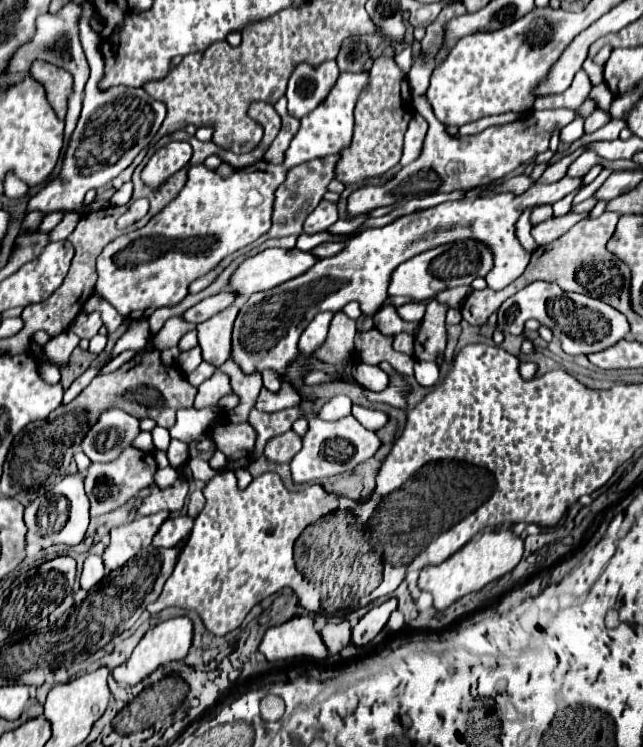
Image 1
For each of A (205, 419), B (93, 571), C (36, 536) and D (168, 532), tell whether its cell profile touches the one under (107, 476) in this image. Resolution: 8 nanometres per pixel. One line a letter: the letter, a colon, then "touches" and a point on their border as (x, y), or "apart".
A: apart
B: apart
C: touches (87, 496)
D: apart

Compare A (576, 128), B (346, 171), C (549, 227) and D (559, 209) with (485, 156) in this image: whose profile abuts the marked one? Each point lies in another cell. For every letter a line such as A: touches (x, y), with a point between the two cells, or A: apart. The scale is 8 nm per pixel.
A: touches (571, 122)
B: touches (411, 105)
C: apart
D: apart

